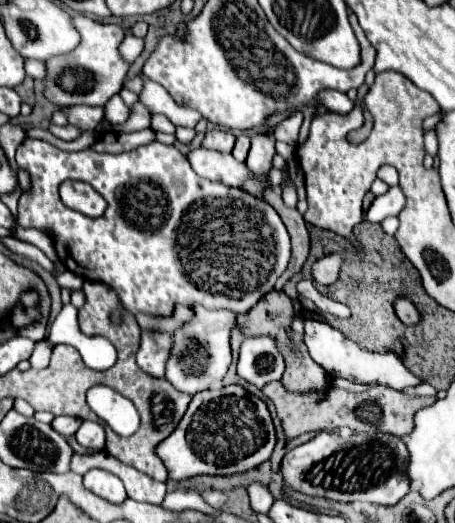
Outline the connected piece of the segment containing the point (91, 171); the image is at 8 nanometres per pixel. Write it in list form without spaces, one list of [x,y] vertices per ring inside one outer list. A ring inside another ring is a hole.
[[[28,139],[18,147],[16,163],[30,175],[30,189],[22,193],[18,203],[18,225],[46,231],[68,271],[88,281],[106,283],[118,293],[122,309],[110,313],[110,321],[114,325],[122,323],[124,311],[132,315],[146,313],[168,317],[178,303],[190,309],[194,305],[202,305],[210,311],[226,309],[236,315],[248,313],[266,293],[274,289],[276,279],[288,265],[290,239],[278,213],[266,201],[260,201],[246,191],[198,177],[186,155],[172,145],[150,141],[138,149],[110,155],[96,153],[92,149],[60,151],[46,141]],[[66,179],[90,183],[108,203],[104,215],[90,219],[68,209],[58,195],[58,187]]]

